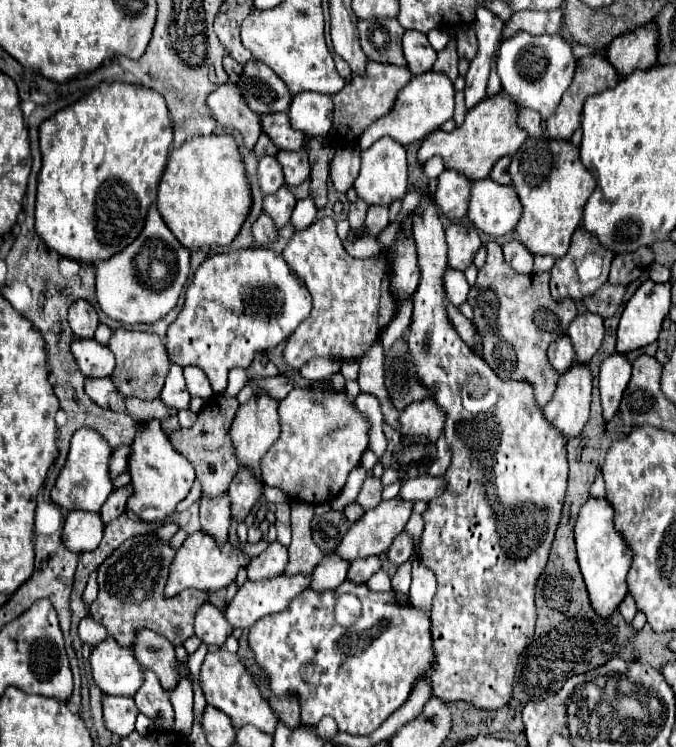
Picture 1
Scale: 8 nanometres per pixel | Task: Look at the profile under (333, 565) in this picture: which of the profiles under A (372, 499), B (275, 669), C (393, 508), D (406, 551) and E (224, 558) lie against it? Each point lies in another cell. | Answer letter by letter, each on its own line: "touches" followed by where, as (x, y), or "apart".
A: apart
B: touches (323, 590)
C: touches (342, 557)
D: apart
E: apart

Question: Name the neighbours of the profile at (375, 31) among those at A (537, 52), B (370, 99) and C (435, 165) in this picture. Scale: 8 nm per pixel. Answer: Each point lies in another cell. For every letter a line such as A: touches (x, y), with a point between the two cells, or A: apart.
A: apart
B: touches (387, 63)
C: apart

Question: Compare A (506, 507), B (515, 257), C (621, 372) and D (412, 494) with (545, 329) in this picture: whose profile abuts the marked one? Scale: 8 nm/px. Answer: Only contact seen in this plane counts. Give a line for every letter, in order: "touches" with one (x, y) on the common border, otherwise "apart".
A: touches (511, 380)
B: touches (510, 264)
C: apart
D: apart

